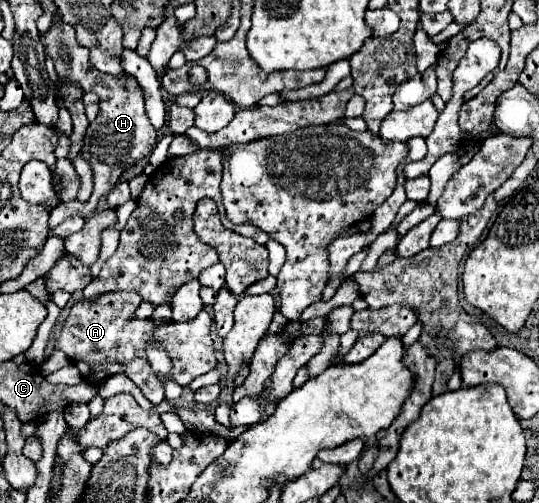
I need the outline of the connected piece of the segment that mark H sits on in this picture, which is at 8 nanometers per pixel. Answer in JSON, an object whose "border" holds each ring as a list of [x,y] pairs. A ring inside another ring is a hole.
{"border":[[[61,17],[57,21],[53,21],[49,31],[43,35],[43,45],[45,45],[45,53],[53,59],[55,69],[63,81],[71,81],[71,83],[79,85],[83,91],[91,91],[91,93],[99,95],[99,117],[87,127],[85,145],[81,149],[81,157],[85,161],[89,161],[89,165],[93,169],[95,189],[93,189],[87,203],[83,203],[83,201],[59,203],[51,211],[51,217],[49,217],[49,229],[53,229],[59,223],[63,223],[67,217],[73,217],[73,215],[79,215],[83,219],[89,219],[91,215],[95,215],[99,199],[115,187],[115,183],[119,181],[123,171],[133,167],[143,157],[149,157],[149,153],[155,147],[155,129],[153,129],[151,121],[147,119],[143,93],[141,93],[137,79],[131,75],[113,77],[113,75],[101,73],[99,69],[95,69],[89,61],[87,47],[81,47],[75,41],[75,29],[71,25],[63,23]],[[59,43],[67,43],[67,47],[71,49],[71,63],[69,65],[65,65],[59,55]]]}

